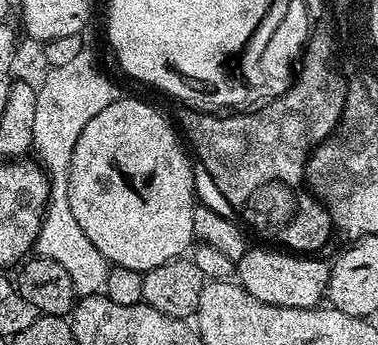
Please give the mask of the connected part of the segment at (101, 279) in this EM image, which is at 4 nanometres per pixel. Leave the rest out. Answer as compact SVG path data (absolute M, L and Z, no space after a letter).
M84 50L72 62L59 68L47 71L46 81L37 85L36 119L32 125L33 151L38 152L45 173L50 178L50 200L46 204L46 214L38 231L36 252L43 260L60 262L68 278L72 278L72 286L79 297L97 296L108 282L111 265L88 242L88 234L80 230L80 222L76 222L72 214L72 206L68 202L68 174L72 162L72 150L76 150L76 138L84 134L84 126L104 110L104 106L116 99L114 84L98 69L98 60Z

